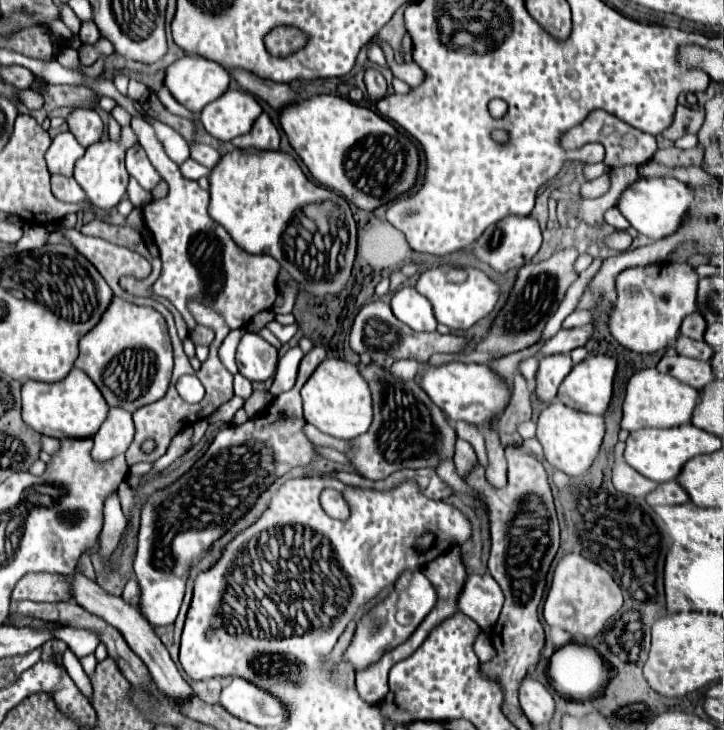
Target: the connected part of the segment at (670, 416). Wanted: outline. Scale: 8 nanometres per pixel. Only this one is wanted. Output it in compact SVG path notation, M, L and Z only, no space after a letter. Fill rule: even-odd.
M646 368L636 372L628 384L626 384L626 396L624 396L624 416L622 416L622 428L628 432L640 430L640 428L674 428L690 422L692 410L698 402L698 390L692 386L686 386L678 382L676 378L658 372L656 368Z

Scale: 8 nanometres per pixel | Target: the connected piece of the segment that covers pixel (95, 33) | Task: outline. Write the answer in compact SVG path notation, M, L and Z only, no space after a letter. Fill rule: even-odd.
M93 21L82 22L78 33L82 43L94 44L101 37L97 26Z

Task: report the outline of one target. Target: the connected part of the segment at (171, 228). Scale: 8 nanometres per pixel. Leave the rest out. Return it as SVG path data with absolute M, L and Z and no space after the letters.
M132 118L132 128L138 134L138 140L146 150L150 162L170 186L166 198L152 200L146 204L146 208L142 208L142 214L146 216L144 224L158 244L162 260L162 272L152 290L154 294L168 298L176 306L188 326L188 336L194 340L194 344L208 346L214 340L214 330L194 320L194 316L188 312L188 302L196 300L208 308L214 308L224 316L226 324L232 330L244 328L258 312L272 308L276 300L276 276L280 272L280 264L268 254L254 256L244 252L232 240L232 236L210 218L210 194L202 190L198 182L186 180L180 174L180 168L162 150L162 144L154 136L152 126L142 118Z

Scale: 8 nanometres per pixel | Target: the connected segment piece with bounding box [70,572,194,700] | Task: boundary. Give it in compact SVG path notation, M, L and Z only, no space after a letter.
M76 572L74 576L70 576L70 586L72 586L72 596L74 596L74 600L76 600L82 608L86 608L88 612L94 612L96 616L102 616L102 620L106 620L110 626L114 626L114 628L120 630L120 634L124 636L124 640L126 640L126 644L130 646L130 650L132 650L134 654L138 654L140 660L148 666L148 670L150 670L154 682L158 684L160 692L164 692L164 694L166 694L168 698L172 698L172 700L186 700L186 698L190 698L190 696L194 694L192 688L190 688L190 686L184 682L184 678L180 676L176 664L172 662L172 658L170 658L170 654L168 654L168 650L166 650L166 646L160 642L160 638L154 634L152 626L146 624L146 620L142 618L142 614L140 614L134 606L126 604L126 602L122 600L122 596L108 594L108 592L102 590L94 580L86 578L86 576L80 574L80 572Z

